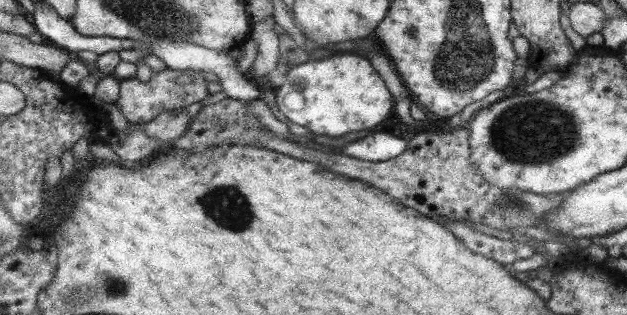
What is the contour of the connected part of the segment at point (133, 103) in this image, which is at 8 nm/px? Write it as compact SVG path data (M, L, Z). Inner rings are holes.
M165 68L159 72L152 72L149 81L141 82L138 78L122 79L122 97L118 103L120 112L125 115L130 124L145 125L164 112L172 112L201 102L208 95L208 81L199 71L192 70L170 70ZM182 74L192 76L190 84L179 84L178 77Z

